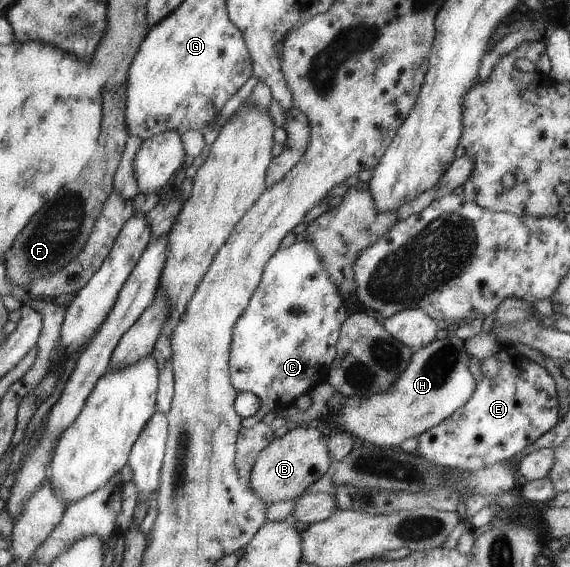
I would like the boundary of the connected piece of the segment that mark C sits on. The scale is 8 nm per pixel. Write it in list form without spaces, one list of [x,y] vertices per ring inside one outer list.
[[[305,240],[279,249],[266,263],[261,285],[233,327],[231,379],[238,393],[254,393],[260,401],[259,411],[242,419],[243,428],[257,426],[271,411],[293,404],[315,383],[326,381],[338,353],[339,329],[346,319],[338,286],[327,275],[317,249]]]

